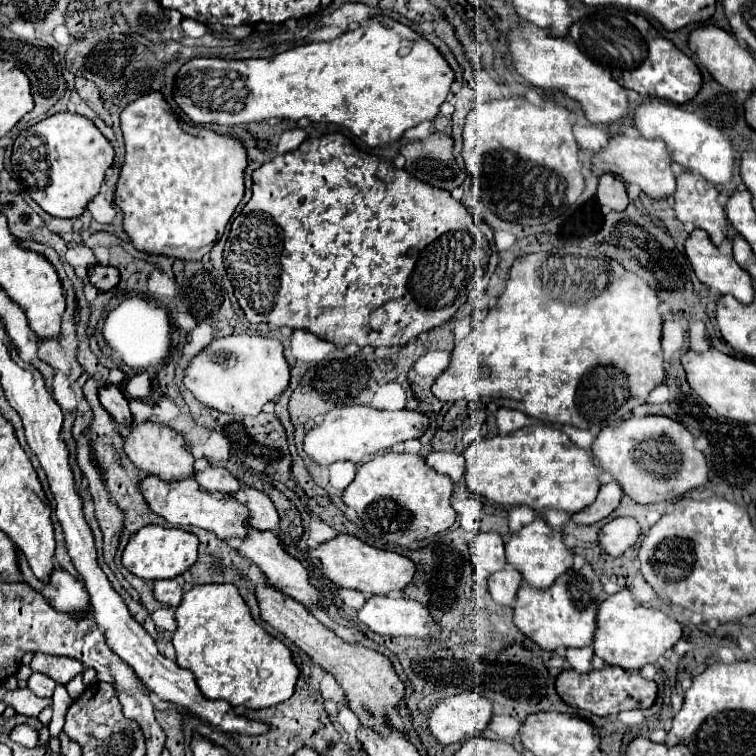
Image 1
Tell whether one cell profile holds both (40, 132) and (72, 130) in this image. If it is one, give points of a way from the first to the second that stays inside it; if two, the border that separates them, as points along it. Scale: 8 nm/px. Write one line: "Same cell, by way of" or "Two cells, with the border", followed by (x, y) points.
Same cell, by way of (56, 133)

